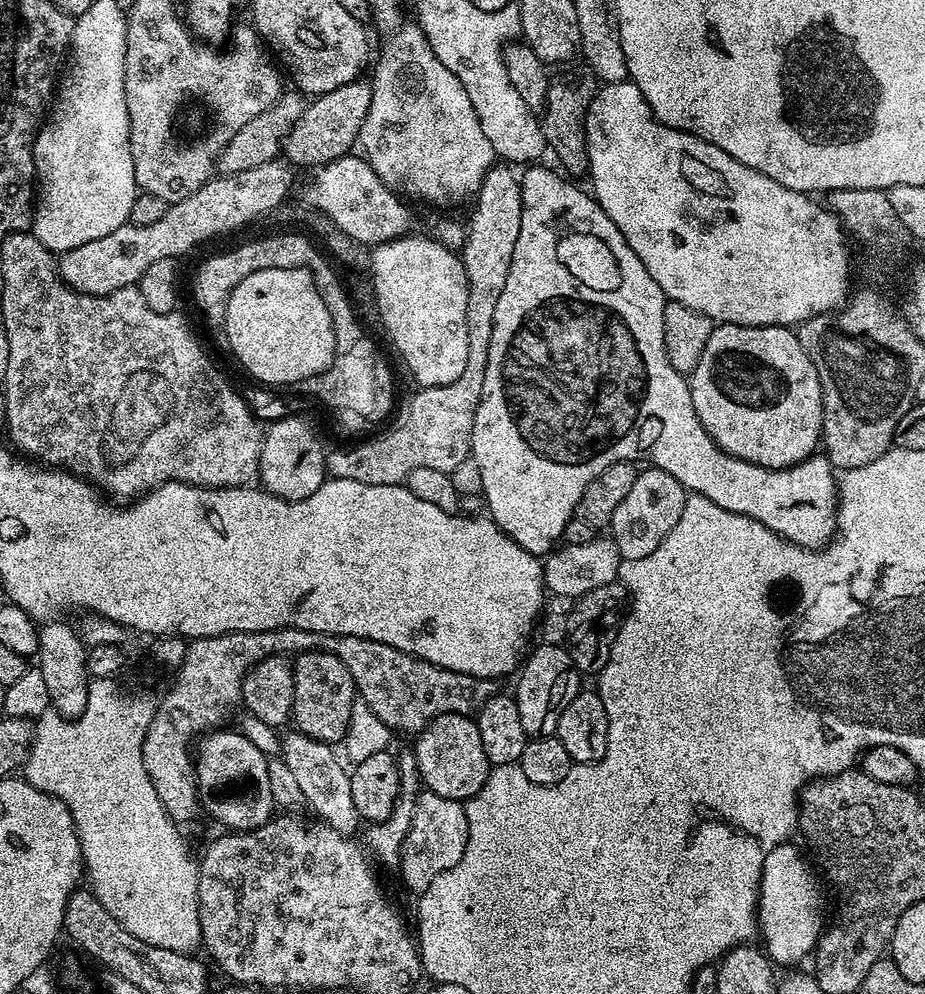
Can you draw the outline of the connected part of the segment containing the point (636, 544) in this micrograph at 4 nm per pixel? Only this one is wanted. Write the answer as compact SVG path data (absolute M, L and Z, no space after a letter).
M651 466L637 471L634 486L630 486L630 494L622 498L618 510L614 510L614 518L610 525L610 539L616 543L621 560L646 558L653 550L662 546L662 538L678 526L678 518L682 518L682 506L686 499L686 489L670 474L660 468Z

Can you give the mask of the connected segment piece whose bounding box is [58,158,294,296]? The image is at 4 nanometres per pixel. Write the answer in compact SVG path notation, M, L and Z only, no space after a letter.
M277 158L233 176L217 175L206 181L197 192L190 194L190 198L182 198L176 204L168 205L165 216L150 226L127 223L114 230L114 234L106 234L106 238L94 238L94 242L86 242L74 250L59 253L60 278L75 292L91 296L114 294L114 290L139 285L146 269L161 258L183 258L195 244L212 240L215 236L224 236L274 211L276 207L279 209L292 188L292 172L293 165Z

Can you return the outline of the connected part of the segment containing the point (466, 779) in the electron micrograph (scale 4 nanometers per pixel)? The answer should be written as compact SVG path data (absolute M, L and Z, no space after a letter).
M442 714L429 720L424 731L415 737L416 761L420 770L420 783L442 798L467 802L486 782L490 765L486 750L482 750L482 734L478 734L475 719L462 714Z

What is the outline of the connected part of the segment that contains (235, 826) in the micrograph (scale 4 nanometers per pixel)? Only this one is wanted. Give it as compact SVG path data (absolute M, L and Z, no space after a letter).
M213 730L201 735L198 740L198 755L194 763L202 808L218 823L225 824L225 829L250 832L267 824L274 816L267 769L269 757L238 730L224 731L228 730Z

